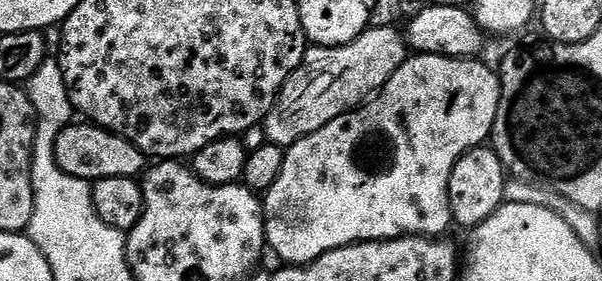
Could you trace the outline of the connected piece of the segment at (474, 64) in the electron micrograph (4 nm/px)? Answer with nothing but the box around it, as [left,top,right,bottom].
[264,53,502,265]

